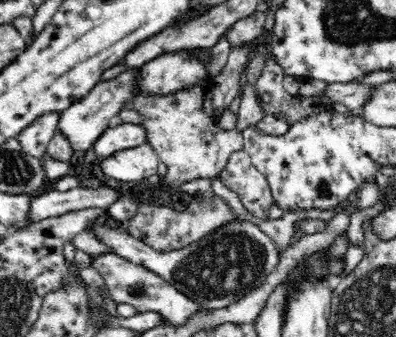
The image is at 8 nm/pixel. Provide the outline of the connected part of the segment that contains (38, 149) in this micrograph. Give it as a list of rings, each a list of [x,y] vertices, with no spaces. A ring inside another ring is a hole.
[[[50,112],[36,118],[32,125],[24,128],[17,137],[22,150],[41,159],[47,153],[49,142],[54,137],[60,117],[60,113]]]

